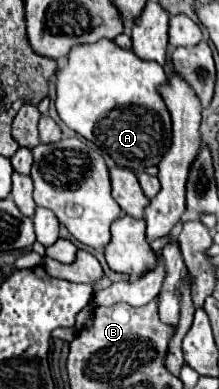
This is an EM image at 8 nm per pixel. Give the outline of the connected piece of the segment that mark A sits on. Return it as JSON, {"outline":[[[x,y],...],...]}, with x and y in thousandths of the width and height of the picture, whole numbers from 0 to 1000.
{"outline":[[[443,103],[425,113],[333,118],[306,139],[306,170],[269,175],[251,195],[260,293],[324,334],[443,370],[543,427],[607,442],[653,442],[671,422],[726,422],[744,391],[781,370],[781,298],[744,252],[717,237],[717,221],[753,216],[763,206],[744,170],[689,154],[644,154],[607,129],[562,129],[516,103]]]}

